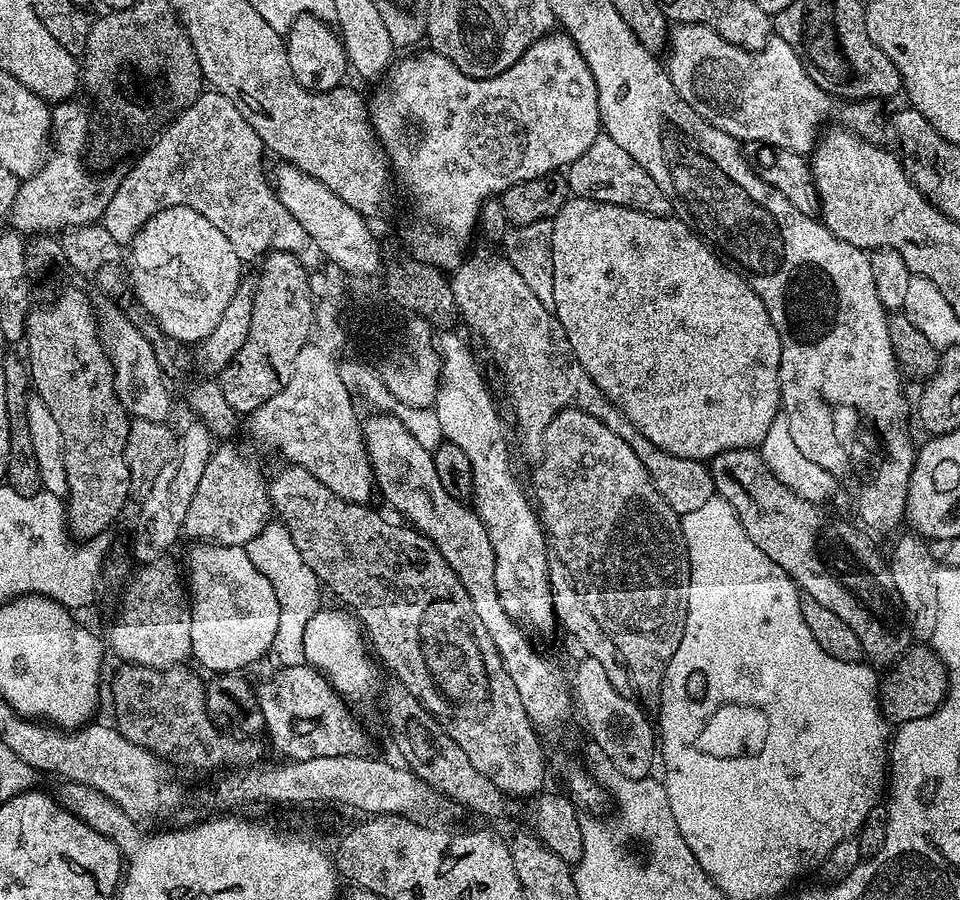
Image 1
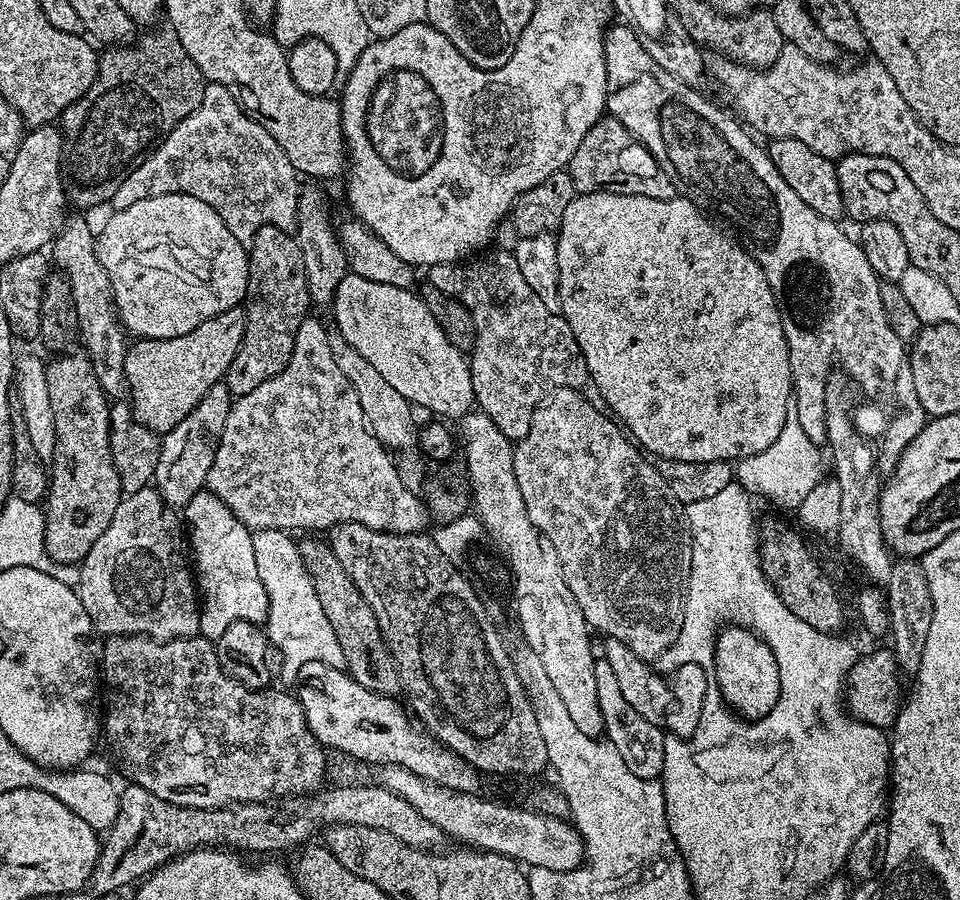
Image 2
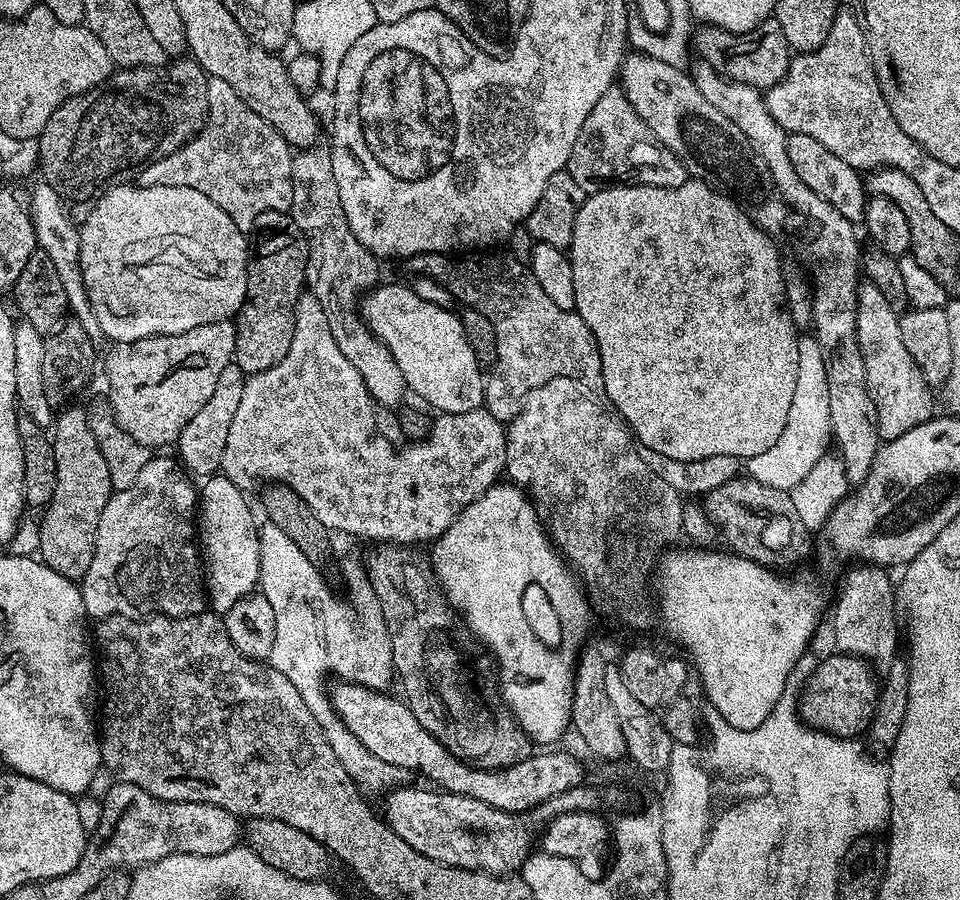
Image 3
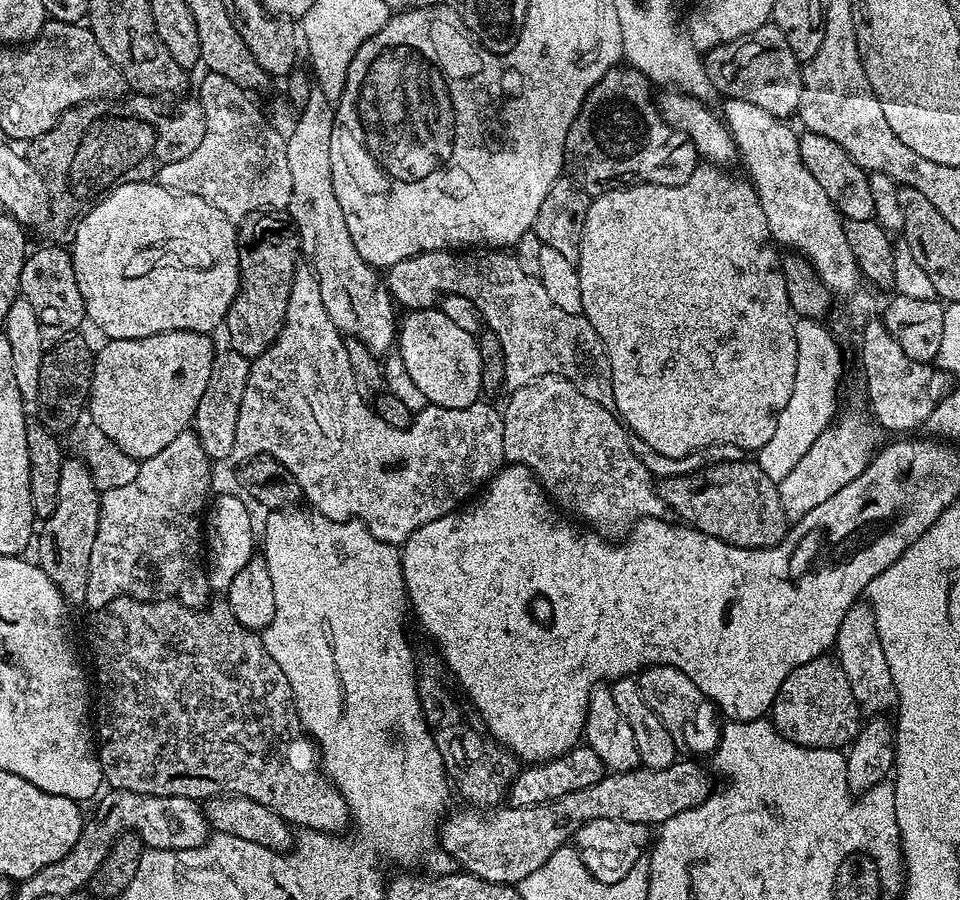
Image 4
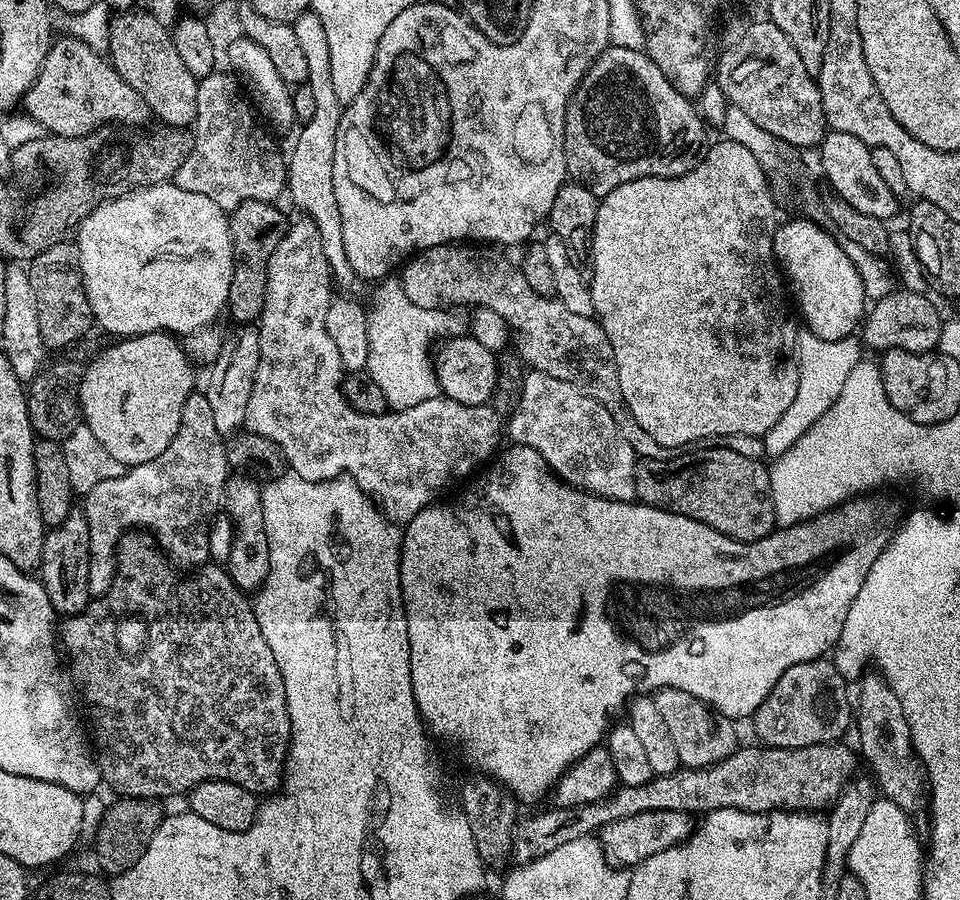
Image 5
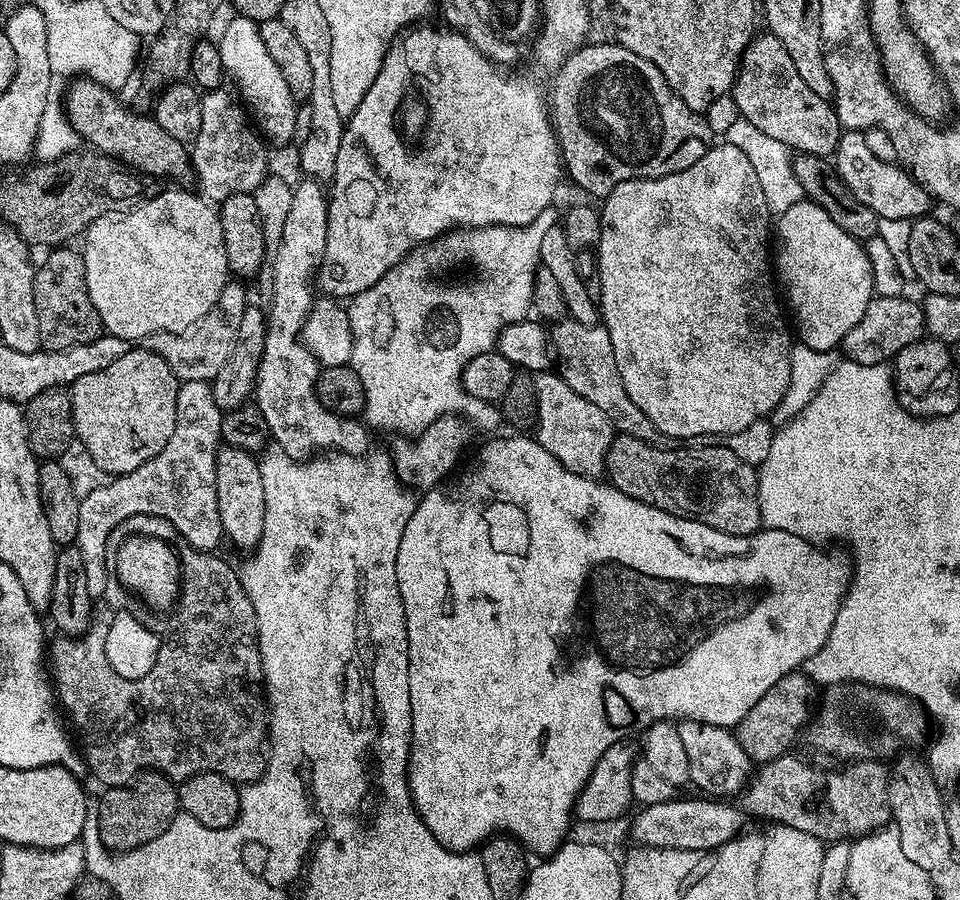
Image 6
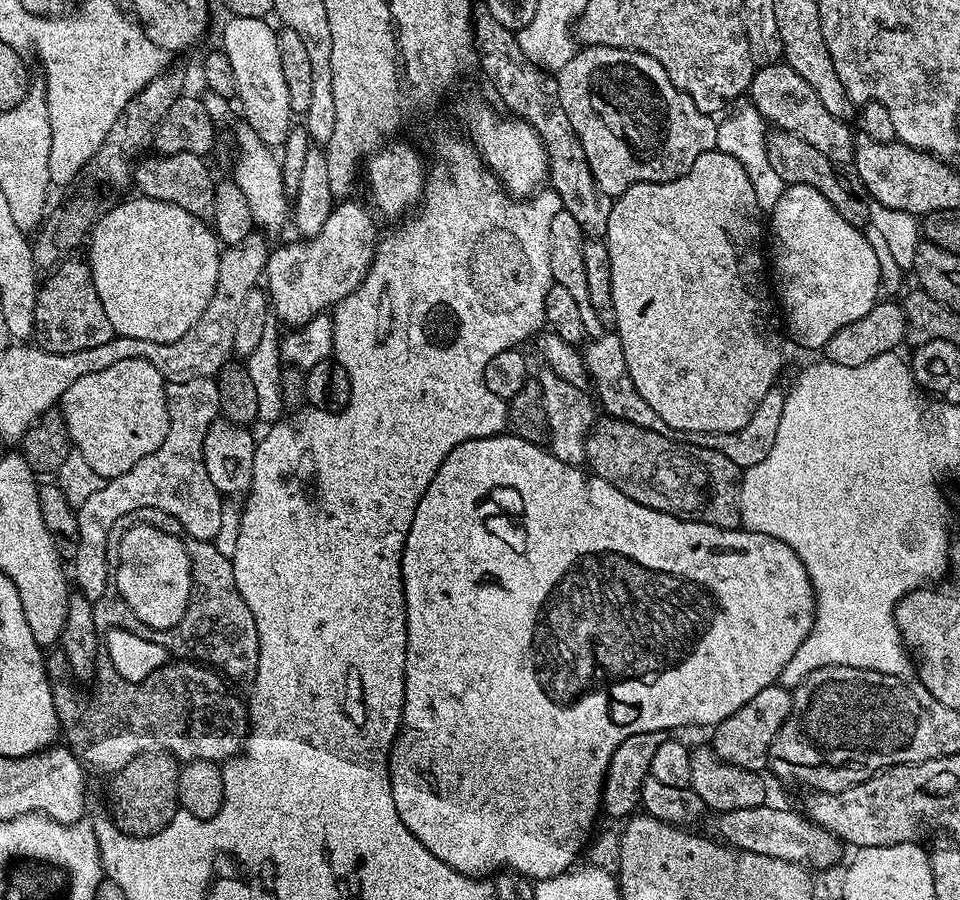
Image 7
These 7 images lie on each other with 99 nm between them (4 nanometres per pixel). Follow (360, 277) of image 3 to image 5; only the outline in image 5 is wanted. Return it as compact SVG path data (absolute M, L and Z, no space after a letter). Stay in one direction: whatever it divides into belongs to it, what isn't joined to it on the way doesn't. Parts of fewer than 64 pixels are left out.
M309 10L303 12L291 23L294 35L298 37L302 54L306 57L308 71L307 88L314 90L314 118L299 129L296 141L292 144L292 153L286 156L288 179L286 188L293 202L303 211L307 219L312 220L322 237L323 253L331 268L333 283L337 289L350 292L360 284L346 256L346 248L342 244L342 220L338 211L337 198L334 196L334 138L338 138L338 122L342 118L344 108L334 91L334 82L330 79L330 46L326 43L326 30L322 30L322 22L316 13Z

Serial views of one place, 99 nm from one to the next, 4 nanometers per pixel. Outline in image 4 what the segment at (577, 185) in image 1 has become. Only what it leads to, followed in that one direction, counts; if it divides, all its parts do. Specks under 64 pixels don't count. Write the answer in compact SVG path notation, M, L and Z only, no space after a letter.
M617 66L610 69L607 74L597 82L594 90L590 90L590 94L582 102L582 106L578 110L578 114L574 118L574 122L570 126L570 130L566 134L566 146L564 147L564 167L567 175L575 180L581 188L592 194L599 194L613 186L627 186L629 184L657 184L660 180L680 180L686 182L694 174L694 170L698 167L698 157L696 147L690 142L690 138L684 132L678 131L674 126L670 126L664 121L664 115L660 113L657 101L654 99L653 85L647 76L644 76L637 68L631 66Z

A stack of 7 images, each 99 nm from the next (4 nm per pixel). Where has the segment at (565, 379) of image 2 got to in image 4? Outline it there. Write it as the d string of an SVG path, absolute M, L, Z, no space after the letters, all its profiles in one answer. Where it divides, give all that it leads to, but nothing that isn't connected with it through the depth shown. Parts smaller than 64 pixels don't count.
M449 250L420 252L417 256L402 258L402 262L394 262L394 266L386 269L387 294L401 309L404 307L404 310L433 307L437 303L438 294L462 294L462 298L470 298L470 302L474 302L480 312L481 321L486 325L487 331L498 334L498 342L502 342L502 354L506 354L505 389L521 388L543 376L561 376L577 385L582 394L586 394L586 398L598 402L603 408L612 408L612 367L602 338L598 338L594 326L590 326L583 314L566 314L566 310L554 306L539 276L525 274L511 251L484 250L481 253L481 256L468 256L472 254Z

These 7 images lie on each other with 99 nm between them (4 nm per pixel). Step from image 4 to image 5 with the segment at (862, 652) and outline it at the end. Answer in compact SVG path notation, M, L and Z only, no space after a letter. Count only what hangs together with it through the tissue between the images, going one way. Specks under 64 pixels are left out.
M865 674L858 681L860 689L854 692L854 728L860 731L861 757L868 759L871 773L882 793L883 799L894 802L903 812L915 814L925 811L926 793L929 791L924 764L916 753L910 738L910 722L898 702L898 694L890 690L883 676Z

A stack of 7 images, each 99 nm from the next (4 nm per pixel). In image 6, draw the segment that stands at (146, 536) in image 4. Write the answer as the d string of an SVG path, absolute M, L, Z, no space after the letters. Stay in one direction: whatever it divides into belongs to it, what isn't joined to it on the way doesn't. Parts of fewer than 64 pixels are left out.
M185 380L178 390L178 406L176 407L176 429L170 434L170 442L150 458L150 462L142 462L138 470L128 472L124 476L112 479L106 486L94 490L94 494L83 497L78 510L78 538L75 547L82 554L82 566L86 566L86 586L93 598L100 596L108 585L109 573L106 574L106 538L110 538L110 530L118 526L126 518L134 514L158 514L165 516L180 531L183 543L194 546L203 552L219 549L221 540L225 539L222 530L222 518L218 518L218 498L216 497L216 451L222 447L220 438L220 422L222 413L218 402L214 402L212 385L207 380Z

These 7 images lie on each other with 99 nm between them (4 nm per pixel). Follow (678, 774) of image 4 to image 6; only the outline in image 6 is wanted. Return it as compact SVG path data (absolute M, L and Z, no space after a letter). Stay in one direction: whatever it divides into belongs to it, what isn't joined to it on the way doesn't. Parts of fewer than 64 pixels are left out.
M785 754L771 760L768 764L761 764L753 771L749 781L744 786L743 792L739 793L738 804L741 809L749 817L757 816L758 819L768 819L772 824L785 824L794 830L802 830L802 834L810 834L814 838L818 838L822 842L835 842L838 840L848 840L849 838L859 838L867 836L870 832L876 832L878 829L885 827L892 819L892 806L890 804L890 794L888 793L888 777L890 775L889 769L885 767L881 761L878 760L854 760L845 763L844 768L832 768L827 772L824 768L815 768L808 760L803 760L800 756L792 756L793 754Z

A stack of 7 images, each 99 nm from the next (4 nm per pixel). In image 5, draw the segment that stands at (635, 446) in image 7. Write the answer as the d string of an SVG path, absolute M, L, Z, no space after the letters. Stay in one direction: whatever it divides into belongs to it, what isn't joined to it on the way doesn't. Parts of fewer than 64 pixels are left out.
M704 446L697 456L670 460L641 459L636 465L636 500L658 510L702 522L743 544L766 538L777 527L770 478L764 460L734 454L723 446Z

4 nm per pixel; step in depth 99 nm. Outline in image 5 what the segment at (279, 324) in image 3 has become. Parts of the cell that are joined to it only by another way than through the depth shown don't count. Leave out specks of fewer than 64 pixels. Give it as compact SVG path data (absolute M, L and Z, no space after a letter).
M266 200L242 202L237 208L231 209L228 217L234 254L234 274L230 278L226 312L227 315L232 315L237 320L235 323L240 326L259 321L260 312L264 309L270 254L274 254L278 242L282 242L284 231L290 223L289 217L284 217L276 206Z

